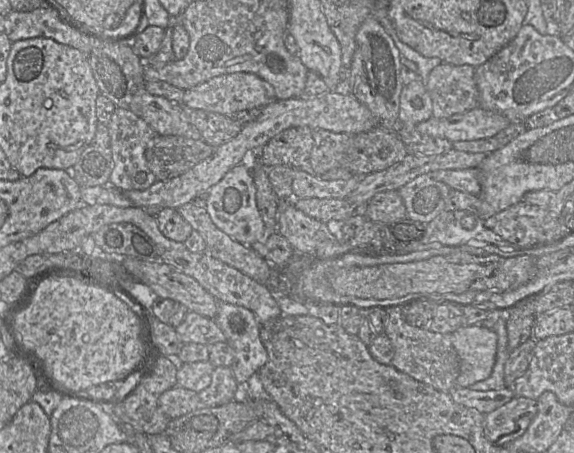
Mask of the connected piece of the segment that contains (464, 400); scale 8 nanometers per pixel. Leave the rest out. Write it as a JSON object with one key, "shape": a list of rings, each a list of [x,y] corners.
{"shape":[[[454,386],[448,393],[454,402],[468,408],[474,408],[484,415],[503,406],[515,396],[513,389],[510,387],[499,390],[476,391],[468,387]]]}

